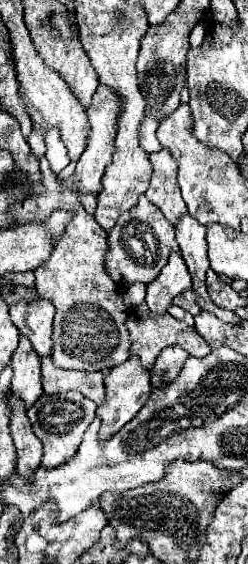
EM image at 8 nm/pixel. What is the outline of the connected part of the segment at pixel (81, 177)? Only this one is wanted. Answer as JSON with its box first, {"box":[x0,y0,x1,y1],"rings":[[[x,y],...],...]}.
{"box":[64,84,121,193],"rings":[[[99,84],[95,95],[93,95],[93,103],[91,107],[87,107],[87,119],[89,119],[89,139],[87,139],[87,147],[81,153],[79,161],[77,161],[77,169],[71,177],[64,183],[73,183],[77,187],[79,193],[99,193],[101,191],[101,177],[103,177],[103,169],[111,163],[111,155],[115,151],[114,139],[117,133],[117,117],[121,112],[121,99],[115,97],[110,89],[105,89],[105,85]]]}

